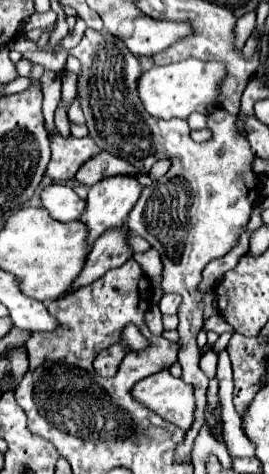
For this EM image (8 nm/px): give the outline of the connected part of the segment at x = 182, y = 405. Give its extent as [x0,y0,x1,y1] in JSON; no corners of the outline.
[132,371,194,431]

